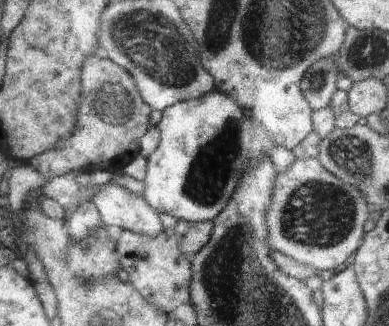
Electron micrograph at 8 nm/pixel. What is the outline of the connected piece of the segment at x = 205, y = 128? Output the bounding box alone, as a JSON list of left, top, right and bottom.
[145,89,275,222]

